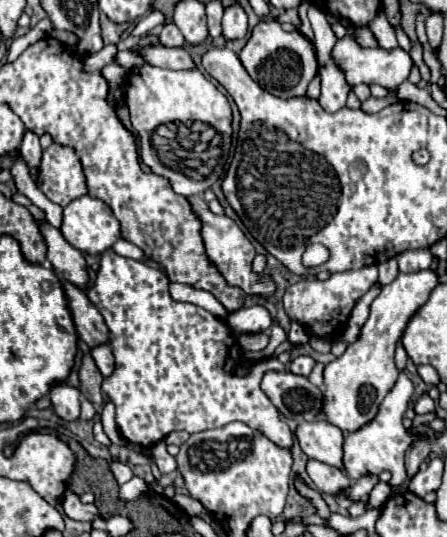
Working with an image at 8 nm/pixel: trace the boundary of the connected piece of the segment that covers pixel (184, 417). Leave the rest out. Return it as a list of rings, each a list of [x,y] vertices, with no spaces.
[[[105,250],[101,254],[101,268],[93,286],[87,290],[87,298],[101,312],[109,328],[109,346],[115,356],[115,370],[103,380],[101,388],[115,404],[115,422],[127,442],[151,448],[173,430],[187,430],[189,434],[195,434],[239,420],[259,430],[275,444],[291,448],[293,436],[289,426],[279,420],[281,416],[277,408],[259,388],[261,376],[267,370],[285,370],[285,364],[281,364],[277,356],[285,350],[291,350],[291,342],[285,340],[283,344],[279,344],[275,354],[269,358],[249,362],[249,372],[245,376],[237,376],[235,368],[245,360],[241,346],[235,344],[235,336],[231,334],[229,326],[199,306],[175,302],[169,294],[169,278],[163,270],[153,268],[151,264],[145,264],[141,260],[123,258],[113,250]]]

